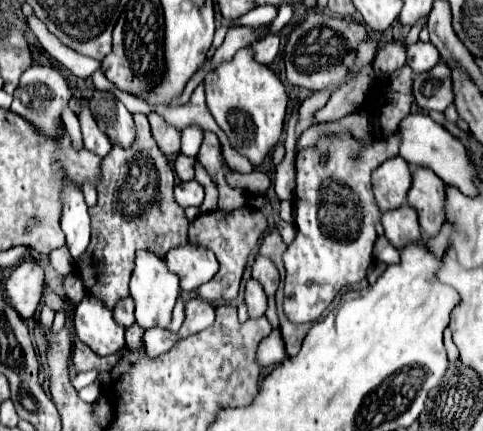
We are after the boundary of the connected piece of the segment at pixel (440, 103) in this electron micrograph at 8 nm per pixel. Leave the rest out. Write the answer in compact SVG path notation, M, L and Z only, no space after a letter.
M439 62L431 70L423 74L415 74L413 96L419 108L443 112L453 102L449 66L443 66L443 62Z

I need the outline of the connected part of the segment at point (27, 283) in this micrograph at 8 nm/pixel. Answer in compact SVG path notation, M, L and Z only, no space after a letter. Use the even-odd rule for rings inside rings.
M23 260L3 284L5 296L11 308L23 318L29 320L35 316L37 306L41 304L43 292L43 268L37 262Z

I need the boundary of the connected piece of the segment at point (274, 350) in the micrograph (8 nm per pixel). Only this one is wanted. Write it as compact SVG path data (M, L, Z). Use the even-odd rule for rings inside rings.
M275 328L261 344L259 344L259 364L261 366L271 366L271 364L281 364L287 354L283 346L283 336L279 334L279 328Z

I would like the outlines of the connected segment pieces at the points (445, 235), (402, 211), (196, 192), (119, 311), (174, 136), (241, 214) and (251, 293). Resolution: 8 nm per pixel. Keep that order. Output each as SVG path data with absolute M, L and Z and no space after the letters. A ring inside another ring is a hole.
M445 222L443 228L441 228L441 232L429 240L429 246L431 246L429 250L431 250L433 254L437 254L437 256L443 256L445 250L449 248L449 238L451 238L451 234L453 234L453 226L451 226L449 222Z
M407 202L403 206L391 210L391 212L383 212L381 224L385 228L387 240L391 240L391 244L397 250L401 250L411 240L419 240L421 238L417 210L413 206L409 206Z
M189 180L189 182L179 182L175 186L175 200L179 202L179 206L187 208L187 206L201 206L203 202L203 186L197 180Z
M129 296L129 298L123 298L123 300L113 308L113 316L115 316L115 320L117 320L121 326L129 328L129 326L135 322L135 302L133 302L133 298L131 298L131 296Z
M157 112L149 114L149 124L151 124L151 132L153 138L157 140L159 148L163 150L165 156L175 156L179 154L179 144L181 144L181 130L177 130L175 126L171 126L163 116L159 116Z
M245 206L245 208L235 210L231 214L219 214L219 212L199 214L189 224L189 240L197 242L201 246L207 246L209 250L215 252L215 256L219 260L219 272L207 284L197 288L197 296L207 302L233 300L239 292L239 282L241 282L245 264L247 264L247 258L265 230L267 230L267 220L263 218L263 214L259 210L253 210L251 206ZM253 218L255 218L255 222L253 222Z
M253 278L247 280L247 284L245 284L245 304L249 308L249 316L251 318L259 318L259 316L265 314L265 308L267 308L265 290Z

